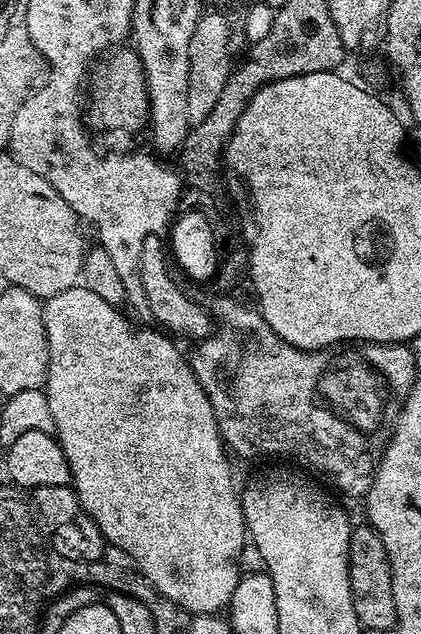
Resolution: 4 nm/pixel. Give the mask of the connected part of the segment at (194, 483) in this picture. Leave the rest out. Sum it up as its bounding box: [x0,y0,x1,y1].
[43,284,247,616]

